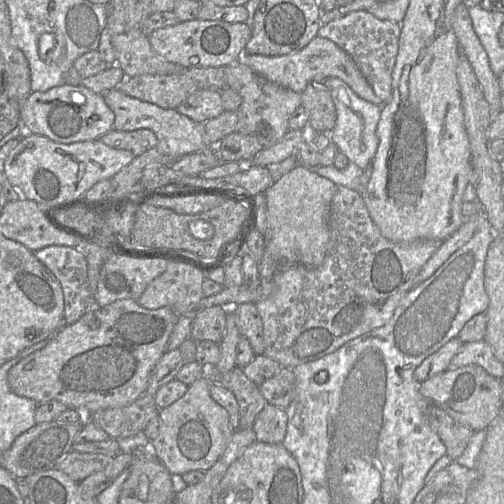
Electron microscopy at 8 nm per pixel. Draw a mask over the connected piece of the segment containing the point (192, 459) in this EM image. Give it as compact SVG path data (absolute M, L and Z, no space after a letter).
M206 376L195 380L181 398L159 410L159 432L157 437L151 440L150 449L171 474L183 475L193 470L207 471L215 464L231 440L234 430L230 425L229 413L211 397L210 384Z

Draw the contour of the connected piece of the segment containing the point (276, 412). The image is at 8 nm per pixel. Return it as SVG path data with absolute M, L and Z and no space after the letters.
M270 403L257 415L252 429L256 441L268 444L281 444L287 432L288 416L286 410Z

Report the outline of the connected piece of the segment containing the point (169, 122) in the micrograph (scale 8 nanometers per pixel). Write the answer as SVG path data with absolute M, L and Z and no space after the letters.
M115 88L103 94L106 104L115 114L114 129L119 131L134 131L138 129L149 129L157 137L156 149L173 159L200 151L206 148L203 142L203 123L196 122L177 109L159 107L156 104L142 101L140 99L124 94Z

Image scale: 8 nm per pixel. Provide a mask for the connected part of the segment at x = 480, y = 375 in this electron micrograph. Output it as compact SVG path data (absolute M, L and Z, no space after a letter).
M477 365L446 369L421 382L419 391L432 404L448 413L456 422L469 427L474 432L487 429L498 416L503 402L501 380Z

